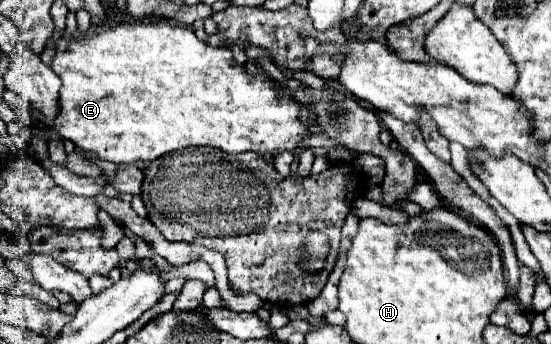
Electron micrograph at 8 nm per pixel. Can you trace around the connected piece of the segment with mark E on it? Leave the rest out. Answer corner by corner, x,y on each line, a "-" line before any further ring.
142,19
142,21
128,21
120,25
106,25
100,33
86,35
82,39
58,39
56,41
56,57
52,63
54,73
62,79
60,89
60,115
54,123
46,123
48,127
54,127
62,139
72,141
76,147
80,147
84,153
92,153
98,159
106,159
112,163
136,163
136,161
154,161
166,153
186,149
186,147
216,147
224,153
244,153
254,151
258,155
274,155
282,151
304,151
304,137
312,135
312,129
308,129
300,121
300,105
290,95
278,95
276,87
272,87
272,79
266,75
248,75
244,71
244,65
234,61
234,55
228,47
210,47
208,43
200,41
194,31
186,25
170,25
166,19

